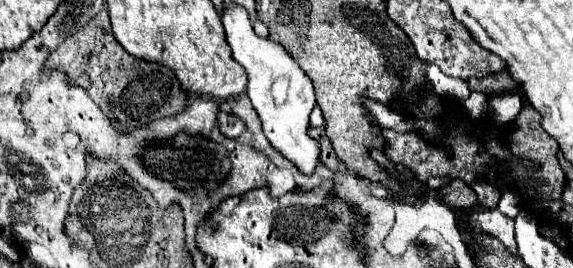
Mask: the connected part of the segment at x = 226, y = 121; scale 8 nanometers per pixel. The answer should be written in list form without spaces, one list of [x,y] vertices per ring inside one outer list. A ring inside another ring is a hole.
[[[219,113],[219,123],[221,123],[221,133],[227,135],[227,137],[239,137],[247,131],[247,125],[237,117],[237,115],[231,115],[231,113]]]

